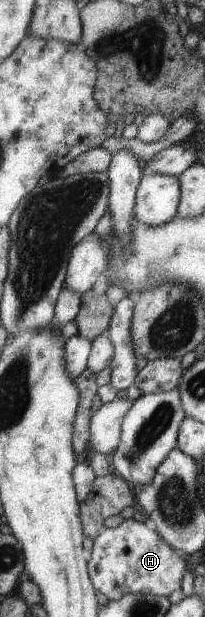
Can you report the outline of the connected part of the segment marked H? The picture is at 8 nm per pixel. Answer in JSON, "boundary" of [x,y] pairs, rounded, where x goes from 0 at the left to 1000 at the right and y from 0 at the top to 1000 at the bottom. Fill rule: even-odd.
{"boundary":[[[629,840],[571,854],[502,856],[454,874],[424,930],[459,955],[546,974],[615,961],[820,966],[878,953],[888,932],[917,919],[893,898],[790,877],[712,844],[673,846]]]}

